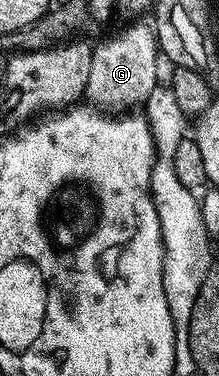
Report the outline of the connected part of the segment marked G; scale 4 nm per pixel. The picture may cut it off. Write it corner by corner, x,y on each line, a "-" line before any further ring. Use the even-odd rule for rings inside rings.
130,22
127,28
111,34
107,40
93,45
92,70
88,73
88,86
85,99
91,105
101,106
106,110
122,110
127,104
127,109
134,110
137,106
145,105
148,94
159,87
158,48
155,30
149,23

